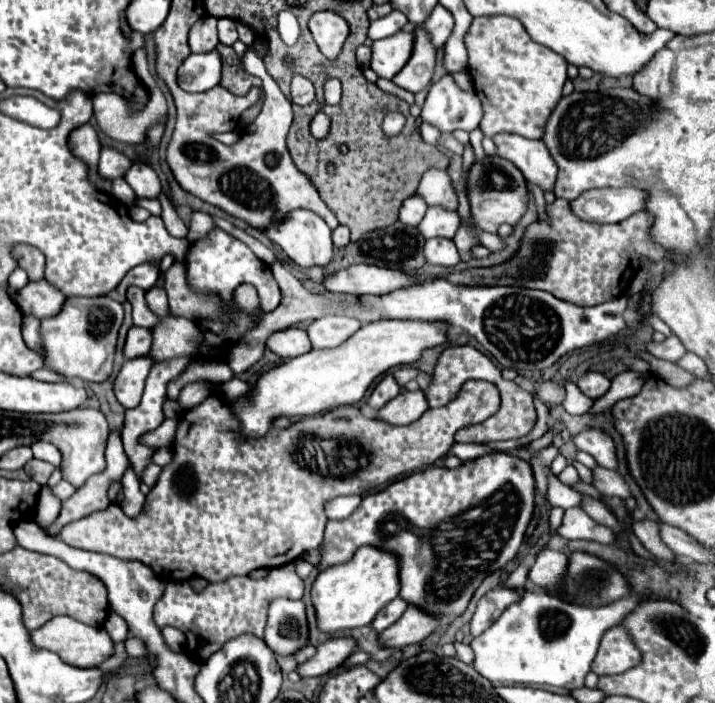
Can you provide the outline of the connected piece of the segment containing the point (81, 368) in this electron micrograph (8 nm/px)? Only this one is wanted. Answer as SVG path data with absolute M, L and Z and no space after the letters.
M68 296L66 304L54 318L42 320L42 342L44 342L44 364L66 378L82 378L88 382L104 382L113 371L114 350L118 330L122 326L124 310L122 304L110 296L102 298L78 298Z

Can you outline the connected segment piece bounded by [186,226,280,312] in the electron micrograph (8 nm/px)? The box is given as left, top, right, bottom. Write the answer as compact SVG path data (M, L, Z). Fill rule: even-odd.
M218 226L214 230L210 230L204 238L190 244L190 248L186 252L186 280L188 280L190 290L194 290L198 294L206 294L206 292L216 294L222 300L222 304L226 304L228 308L232 308L234 290L240 284L252 284L256 288L262 312L274 310L280 302L278 284L276 284L272 272L266 268L266 264L262 260L258 260L256 254L242 240L220 230Z

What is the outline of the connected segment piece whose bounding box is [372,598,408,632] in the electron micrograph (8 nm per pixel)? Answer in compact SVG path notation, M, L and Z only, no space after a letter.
M396 598L396 600L392 600L384 610L380 610L378 612L378 616L376 616L376 620L372 622L372 626L376 628L376 632L382 632L382 630L386 630L388 626L392 626L402 614L404 614L404 610L408 608L408 604L402 600L402 598Z

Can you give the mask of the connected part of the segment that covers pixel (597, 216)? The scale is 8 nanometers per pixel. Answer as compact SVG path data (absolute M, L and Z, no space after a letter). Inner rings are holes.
M626 186L626 188L590 190L570 204L574 214L578 214L578 218L582 220L598 224L614 224L644 210L646 200L648 194L644 190Z

